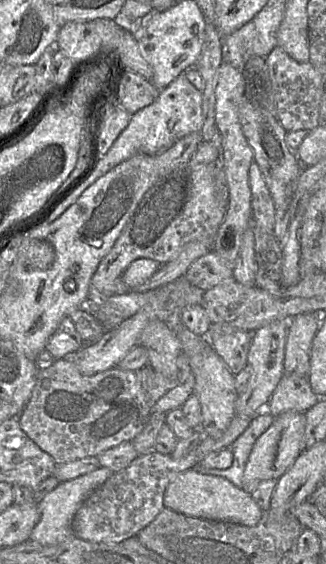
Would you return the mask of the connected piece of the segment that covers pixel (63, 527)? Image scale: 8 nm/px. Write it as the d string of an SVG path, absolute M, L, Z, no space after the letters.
M100 467L77 478L59 483L54 490L48 492L38 502L38 520L32 530L30 539L44 546L53 546L61 544L70 537L75 536L72 523L77 510L112 474L113 471L110 469Z

